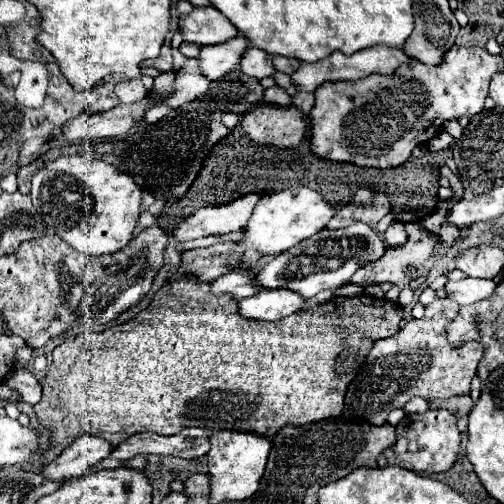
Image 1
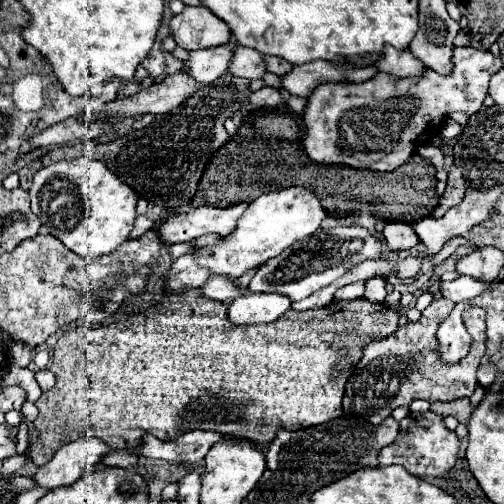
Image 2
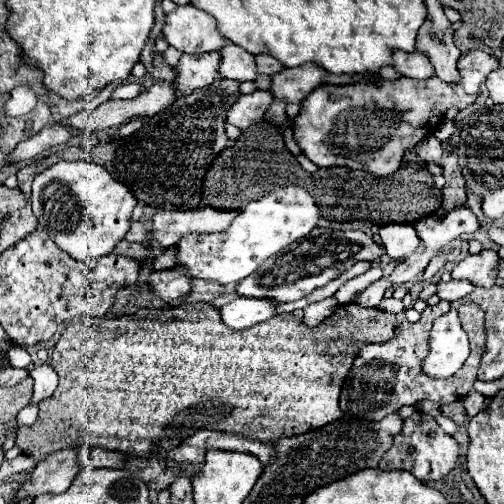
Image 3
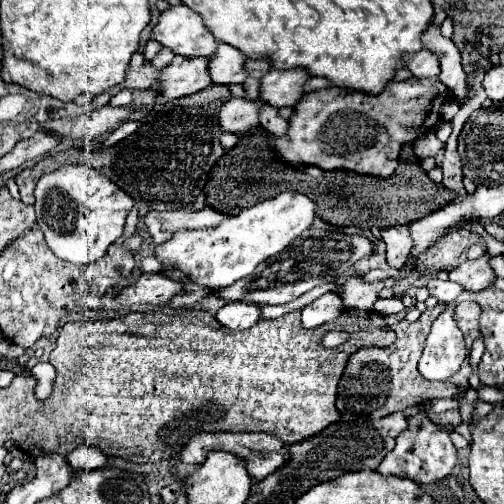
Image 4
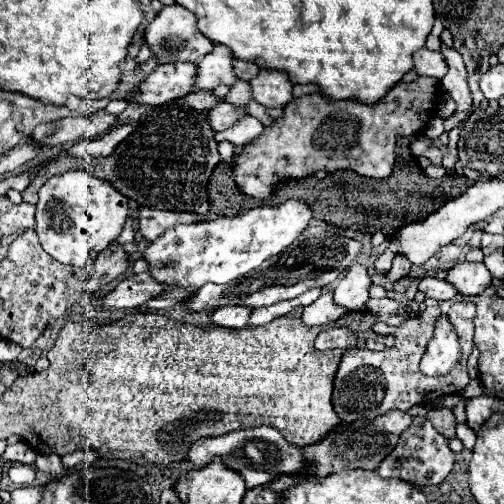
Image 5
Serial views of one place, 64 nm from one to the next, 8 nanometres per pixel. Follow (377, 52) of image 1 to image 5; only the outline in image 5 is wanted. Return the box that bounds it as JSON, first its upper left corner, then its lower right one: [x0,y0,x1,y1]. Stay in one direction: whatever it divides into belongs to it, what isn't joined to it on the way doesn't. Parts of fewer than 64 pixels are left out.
[250,48,448,108]

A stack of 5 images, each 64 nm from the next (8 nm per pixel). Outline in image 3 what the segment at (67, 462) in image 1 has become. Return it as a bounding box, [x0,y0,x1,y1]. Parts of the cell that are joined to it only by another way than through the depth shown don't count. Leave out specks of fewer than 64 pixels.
[16,448,80,502]

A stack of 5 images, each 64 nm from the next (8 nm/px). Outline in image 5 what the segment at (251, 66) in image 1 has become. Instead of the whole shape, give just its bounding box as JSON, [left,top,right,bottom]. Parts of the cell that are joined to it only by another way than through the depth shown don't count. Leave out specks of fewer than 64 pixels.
[196,44,238,90]

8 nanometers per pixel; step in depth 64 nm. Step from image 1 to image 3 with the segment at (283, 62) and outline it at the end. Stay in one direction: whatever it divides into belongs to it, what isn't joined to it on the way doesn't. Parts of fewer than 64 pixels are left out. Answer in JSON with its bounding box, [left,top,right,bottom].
[254,56,284,76]

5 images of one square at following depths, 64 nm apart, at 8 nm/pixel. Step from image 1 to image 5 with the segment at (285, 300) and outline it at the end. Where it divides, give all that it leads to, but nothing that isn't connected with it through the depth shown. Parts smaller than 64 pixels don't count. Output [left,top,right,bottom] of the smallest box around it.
[210,306,250,328]

